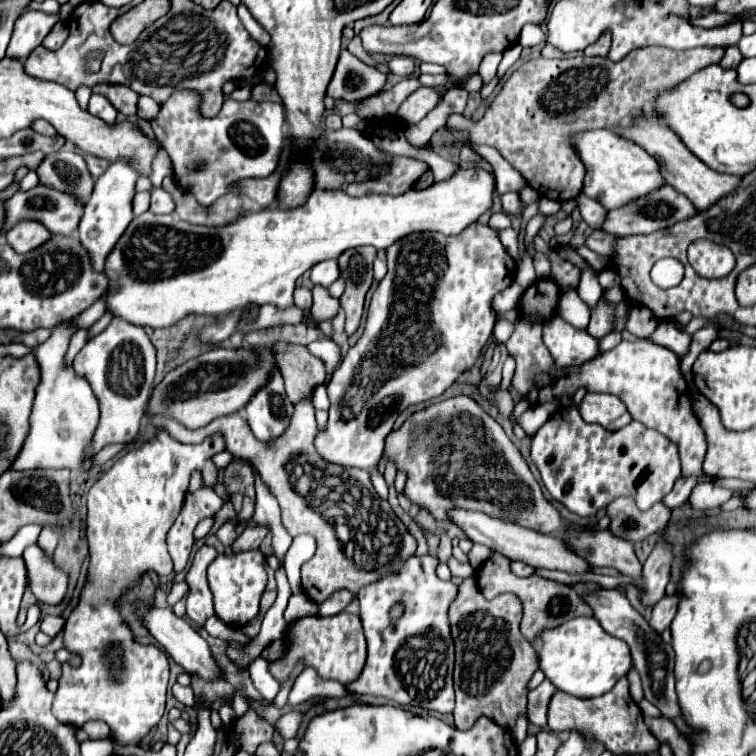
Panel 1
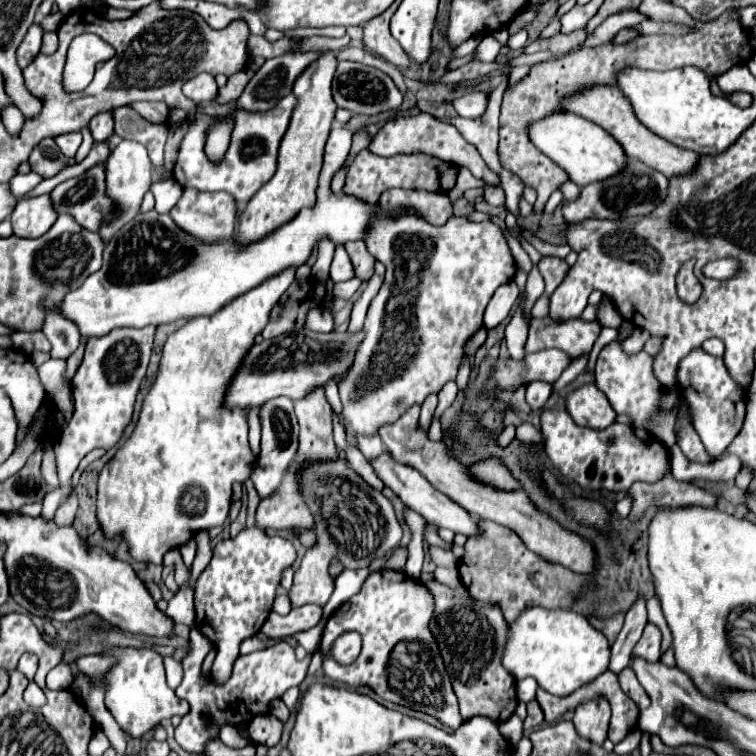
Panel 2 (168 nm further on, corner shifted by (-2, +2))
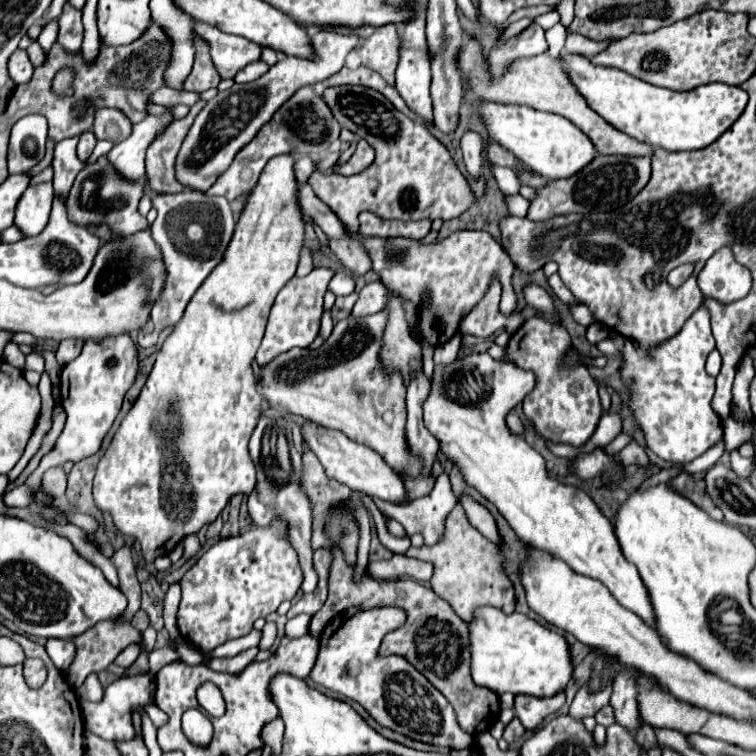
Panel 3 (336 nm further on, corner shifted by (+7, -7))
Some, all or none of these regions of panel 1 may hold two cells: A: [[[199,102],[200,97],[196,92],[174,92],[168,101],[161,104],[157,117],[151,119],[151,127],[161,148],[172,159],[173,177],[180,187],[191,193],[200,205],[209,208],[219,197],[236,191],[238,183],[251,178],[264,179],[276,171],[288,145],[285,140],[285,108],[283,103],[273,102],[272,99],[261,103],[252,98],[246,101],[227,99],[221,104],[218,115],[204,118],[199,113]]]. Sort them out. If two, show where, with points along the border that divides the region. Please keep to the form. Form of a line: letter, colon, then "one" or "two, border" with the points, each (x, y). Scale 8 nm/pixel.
A: one

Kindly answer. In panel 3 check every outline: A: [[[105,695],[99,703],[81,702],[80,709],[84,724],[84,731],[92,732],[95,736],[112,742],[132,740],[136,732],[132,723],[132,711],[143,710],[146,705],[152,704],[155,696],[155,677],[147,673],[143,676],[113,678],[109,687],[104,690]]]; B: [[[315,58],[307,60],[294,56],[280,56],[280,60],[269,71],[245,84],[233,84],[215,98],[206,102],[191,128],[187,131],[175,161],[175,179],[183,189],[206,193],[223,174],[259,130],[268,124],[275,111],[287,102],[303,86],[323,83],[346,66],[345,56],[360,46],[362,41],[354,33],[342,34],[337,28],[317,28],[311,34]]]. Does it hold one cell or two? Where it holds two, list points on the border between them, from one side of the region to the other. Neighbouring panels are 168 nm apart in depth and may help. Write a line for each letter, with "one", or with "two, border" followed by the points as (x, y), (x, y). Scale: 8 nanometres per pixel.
A: one
B: one

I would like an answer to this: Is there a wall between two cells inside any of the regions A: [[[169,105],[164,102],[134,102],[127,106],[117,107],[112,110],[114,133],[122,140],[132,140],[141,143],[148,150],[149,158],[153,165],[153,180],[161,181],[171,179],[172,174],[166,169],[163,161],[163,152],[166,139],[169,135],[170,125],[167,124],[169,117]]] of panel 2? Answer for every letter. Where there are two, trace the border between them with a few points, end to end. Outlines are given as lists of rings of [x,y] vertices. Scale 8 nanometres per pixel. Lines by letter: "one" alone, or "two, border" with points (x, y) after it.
A: two, border (127, 105), (151, 122), (166, 122)

